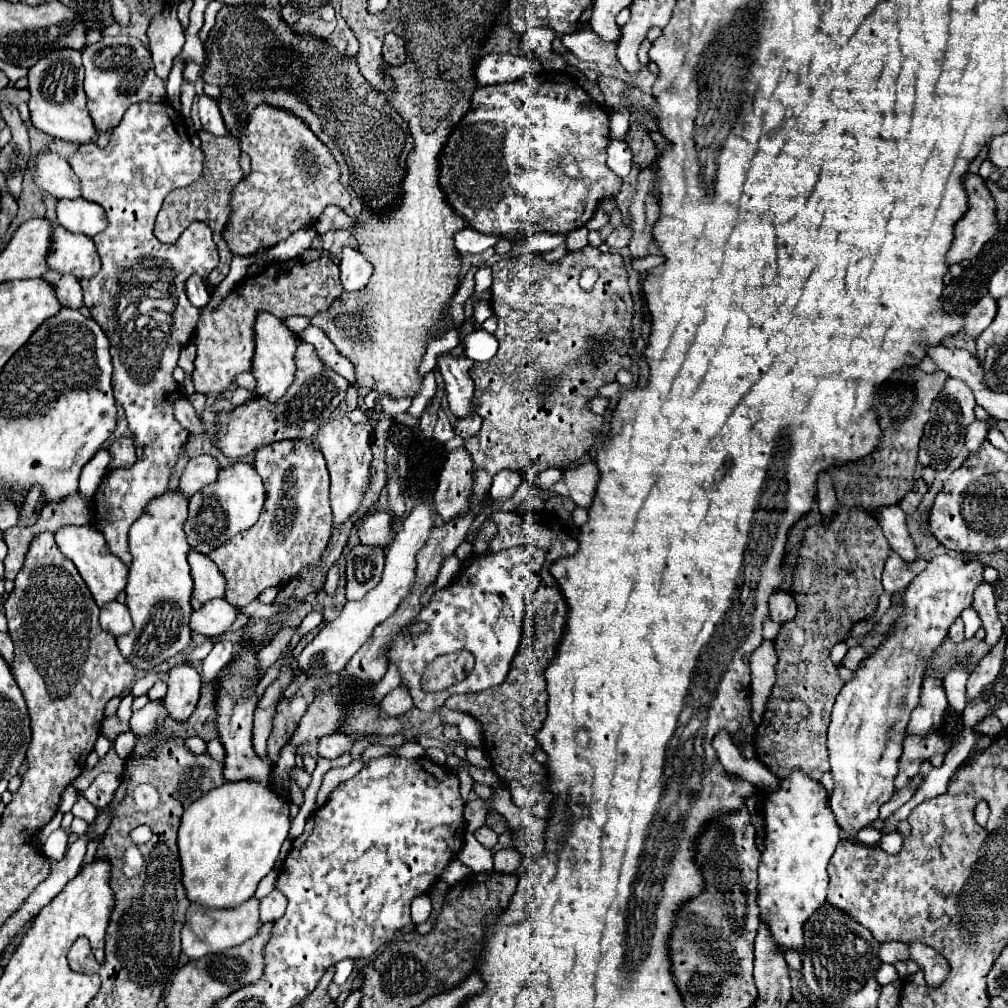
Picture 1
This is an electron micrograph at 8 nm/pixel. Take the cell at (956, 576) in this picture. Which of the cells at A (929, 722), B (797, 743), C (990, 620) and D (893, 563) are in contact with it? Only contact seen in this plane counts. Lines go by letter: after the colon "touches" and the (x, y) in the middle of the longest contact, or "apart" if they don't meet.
A: touches (916, 705)
B: touches (829, 724)
C: touches (975, 590)
D: touches (917, 574)

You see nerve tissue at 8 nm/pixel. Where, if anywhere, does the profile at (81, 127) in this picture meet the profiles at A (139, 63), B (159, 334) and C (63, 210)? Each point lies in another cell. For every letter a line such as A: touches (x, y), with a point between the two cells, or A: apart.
A: touches (85, 93)
B: touches (85, 142)
C: apart

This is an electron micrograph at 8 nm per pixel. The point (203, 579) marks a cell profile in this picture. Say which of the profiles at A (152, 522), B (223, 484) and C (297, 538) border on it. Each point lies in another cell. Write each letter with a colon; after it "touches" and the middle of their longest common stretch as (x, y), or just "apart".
A: touches (190, 578)
B: touches (200, 551)
C: touches (220, 572)

